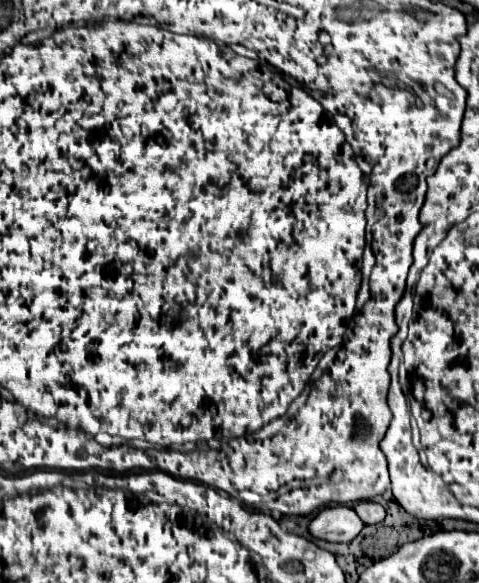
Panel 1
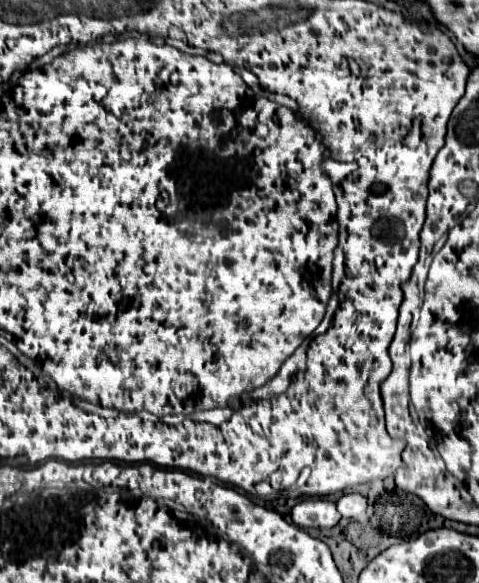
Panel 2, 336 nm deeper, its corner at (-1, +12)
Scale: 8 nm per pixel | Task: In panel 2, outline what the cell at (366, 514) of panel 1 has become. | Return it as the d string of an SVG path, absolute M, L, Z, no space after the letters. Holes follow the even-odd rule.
M351 492L351 494L343 494L339 500L337 500L337 512L345 518L355 518L359 516L361 512L367 510L367 498L357 494L357 492Z

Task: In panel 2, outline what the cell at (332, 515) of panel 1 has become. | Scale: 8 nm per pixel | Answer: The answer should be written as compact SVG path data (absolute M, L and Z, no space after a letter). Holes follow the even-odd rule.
M303 500L291 510L291 520L299 528L333 528L339 518L335 504L325 500Z

